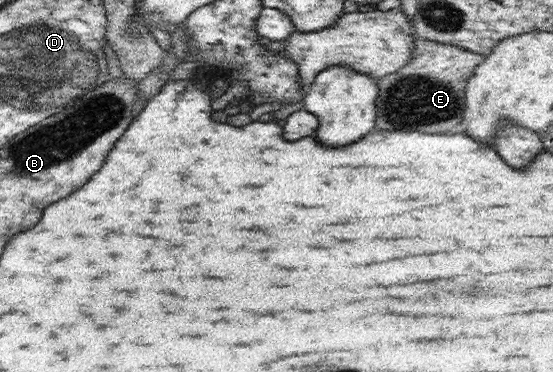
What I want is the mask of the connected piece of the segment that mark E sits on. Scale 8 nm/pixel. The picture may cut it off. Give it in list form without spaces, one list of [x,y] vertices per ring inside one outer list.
[[[419,36],[414,39],[412,53],[413,59],[405,67],[378,79],[375,130],[413,130],[425,134],[457,130],[464,117],[466,84],[486,56]]]

